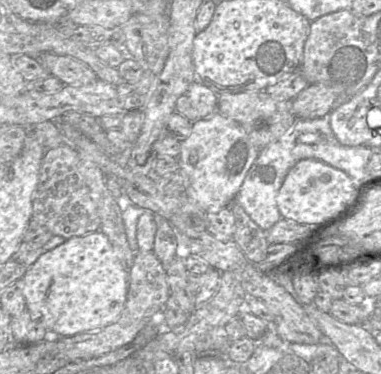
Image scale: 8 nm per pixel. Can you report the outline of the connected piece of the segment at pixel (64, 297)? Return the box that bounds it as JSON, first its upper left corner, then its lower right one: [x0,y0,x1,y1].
[22,231,128,336]

